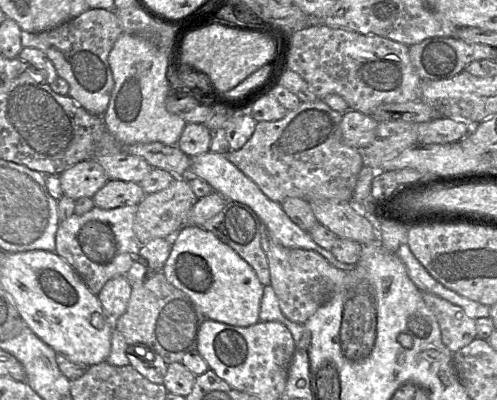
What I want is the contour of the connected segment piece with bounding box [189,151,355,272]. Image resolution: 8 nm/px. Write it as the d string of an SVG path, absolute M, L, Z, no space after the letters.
M208 151L196 156L189 156L191 159L189 176L201 178L206 181L214 191L221 194L226 201L240 202L249 206L265 224L271 235L282 246L287 248L299 248L312 250L323 256L332 266L344 271L350 271L355 264L345 264L336 259L331 251L317 245L309 232L298 227L284 212L280 203L270 200L261 189L245 174L243 174L229 159L226 154L217 154Z

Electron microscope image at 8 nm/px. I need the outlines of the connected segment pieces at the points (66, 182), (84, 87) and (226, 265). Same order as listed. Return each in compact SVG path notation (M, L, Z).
M93 159L81 161L60 174L63 195L75 201L92 198L108 180L103 168Z
M90 8L79 16L50 30L43 32L27 32L22 30L21 44L23 47L33 47L44 52L53 63L58 77L67 81L69 85L68 95L88 112L102 116L108 107L114 87L114 79L108 62L108 56L114 43L122 33L124 32L114 9Z
M198 225L182 226L171 239L172 249L162 272L173 286L193 300L207 319L240 327L260 321L264 286L244 259Z

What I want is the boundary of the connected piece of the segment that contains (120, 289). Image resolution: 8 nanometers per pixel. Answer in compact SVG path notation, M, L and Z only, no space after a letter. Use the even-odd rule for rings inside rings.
M126 276L112 278L104 284L97 296L108 316L117 319L125 313L131 290L131 283Z

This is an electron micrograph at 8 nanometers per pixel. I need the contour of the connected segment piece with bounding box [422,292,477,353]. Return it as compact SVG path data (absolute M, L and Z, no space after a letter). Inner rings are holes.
M422 292L422 298L436 317L443 344L452 353L477 337L475 319L468 317L461 307L429 292Z

